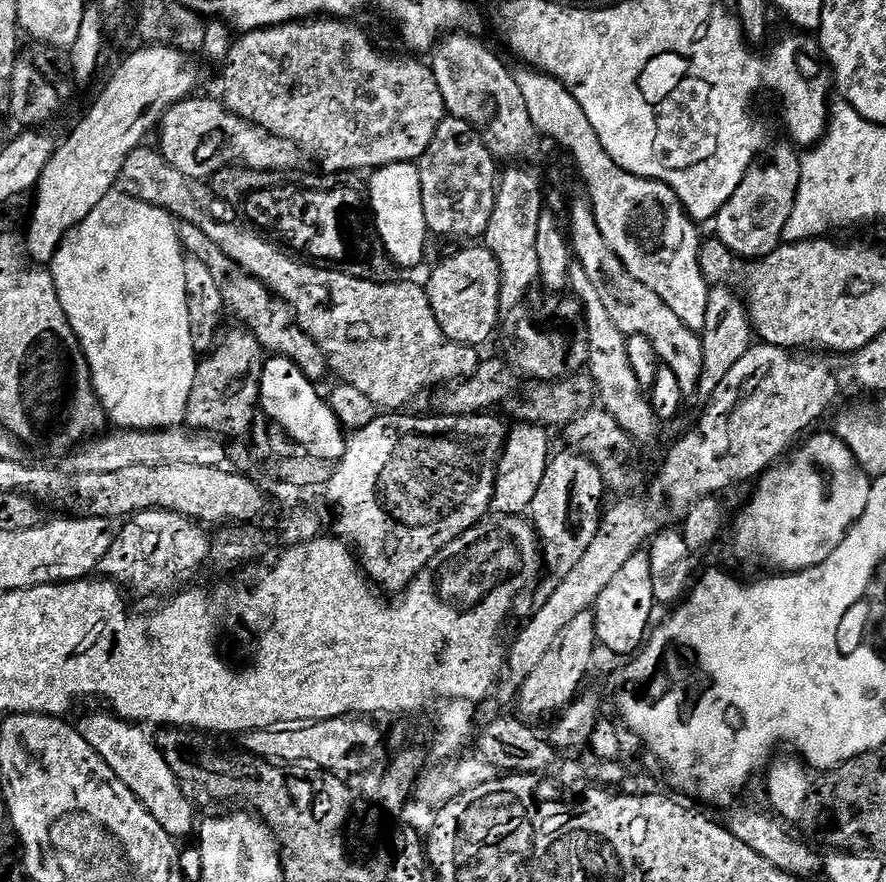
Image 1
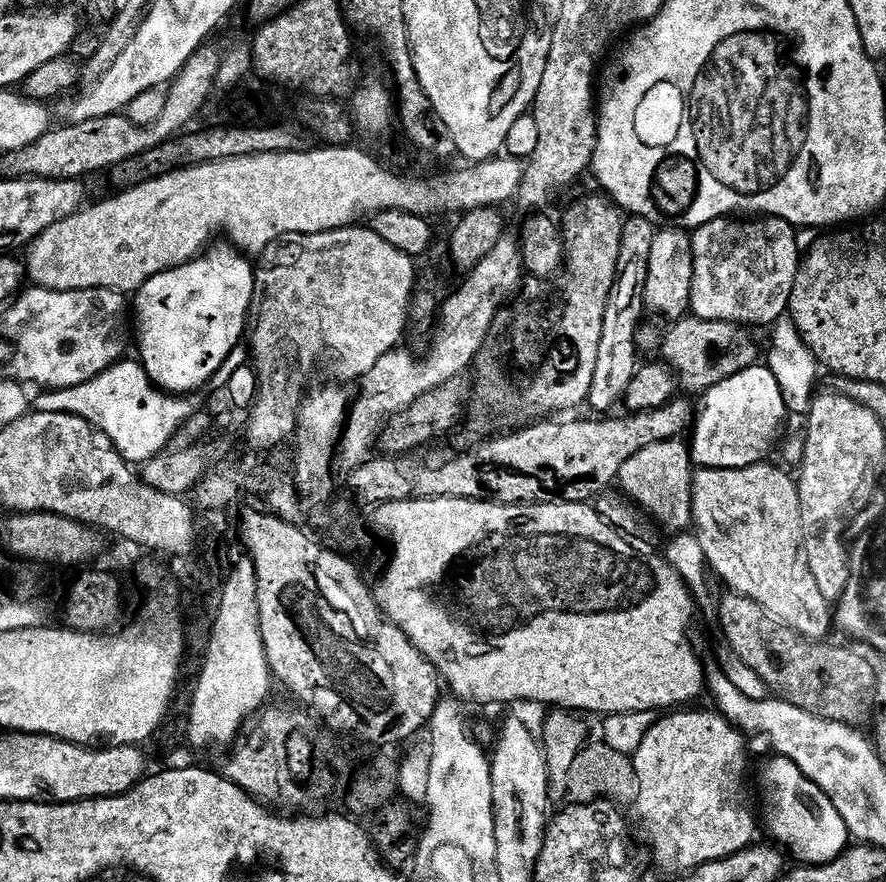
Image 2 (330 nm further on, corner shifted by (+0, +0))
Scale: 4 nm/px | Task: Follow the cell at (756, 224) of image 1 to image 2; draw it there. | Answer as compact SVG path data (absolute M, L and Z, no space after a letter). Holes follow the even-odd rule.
M777 216L763 218L725 218L706 222L691 233L693 248L693 282L690 312L698 319L717 320L751 326L772 326L788 312L788 303L796 275L802 263L802 248L796 241L797 229Z

